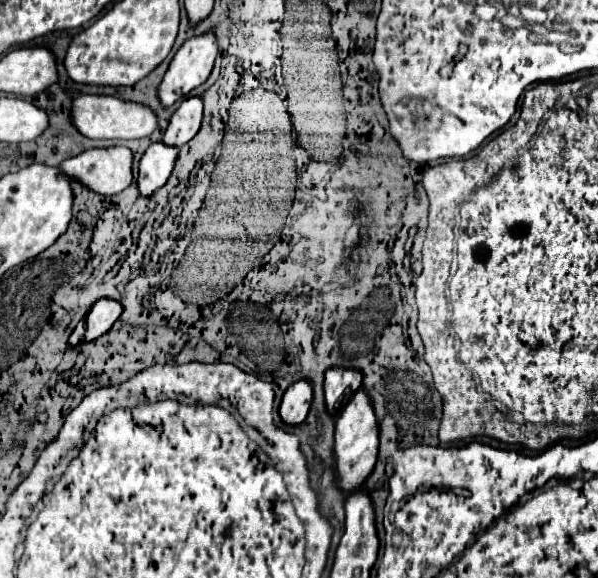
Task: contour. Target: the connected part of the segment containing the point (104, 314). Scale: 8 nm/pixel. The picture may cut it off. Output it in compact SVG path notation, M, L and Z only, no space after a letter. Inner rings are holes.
M99 299L91 311L85 315L83 321L79 321L79 325L75 327L75 331L69 337L69 345L75 347L79 343L89 343L95 341L97 337L105 335L111 325L119 319L123 307L119 301L113 299Z

